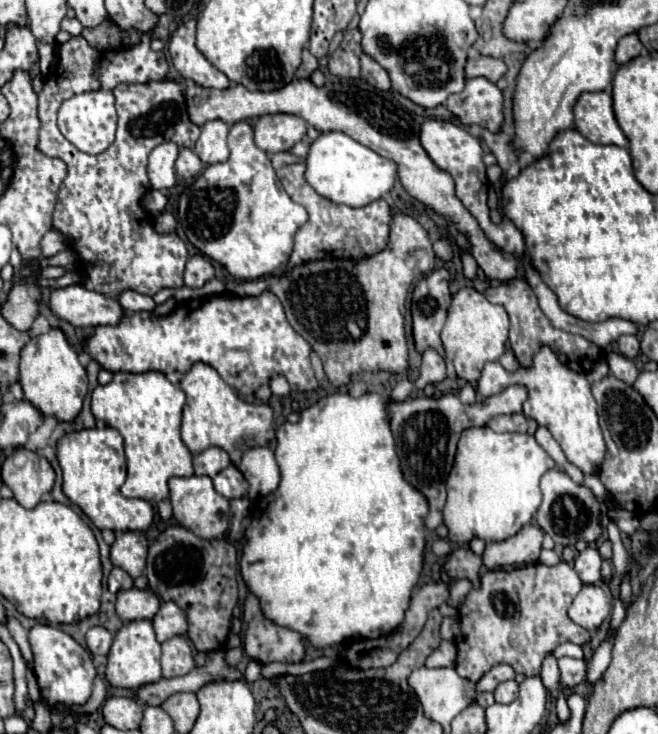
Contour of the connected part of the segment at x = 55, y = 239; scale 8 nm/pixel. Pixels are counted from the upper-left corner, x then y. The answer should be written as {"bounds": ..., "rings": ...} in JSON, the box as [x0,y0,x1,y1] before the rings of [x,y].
{"bounds":[40,230,68,256],"rings":[[[50,230],[50,232],[46,232],[44,236],[42,236],[42,242],[40,242],[40,246],[42,246],[42,256],[54,256],[54,254],[58,254],[58,252],[62,252],[62,250],[68,250],[68,246],[66,246],[66,242],[64,242],[64,236],[60,236],[60,232],[56,232],[56,230]]]}

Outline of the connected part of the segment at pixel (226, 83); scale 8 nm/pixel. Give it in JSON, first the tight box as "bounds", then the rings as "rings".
{"bounds":[168,20,230,90],"rings":[[[188,20],[172,34],[168,50],[174,68],[182,74],[182,78],[192,80],[202,88],[216,88],[216,90],[230,88],[230,80],[226,78],[226,74],[214,68],[196,48],[196,20]]]}

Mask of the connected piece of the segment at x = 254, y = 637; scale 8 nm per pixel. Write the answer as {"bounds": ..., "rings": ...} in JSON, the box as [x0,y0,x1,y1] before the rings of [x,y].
{"bounds":[244,594,304,662],"rings":[[[248,594],[244,604],[244,652],[260,662],[300,662],[304,658],[304,640],[298,632],[276,626],[268,618],[264,618],[256,596]]]}

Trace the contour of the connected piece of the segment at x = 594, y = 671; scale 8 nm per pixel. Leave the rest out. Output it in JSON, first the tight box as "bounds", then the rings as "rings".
{"bounds":[586,632,614,684],"rings":[[[608,632],[608,636],[604,638],[604,642],[596,648],[592,660],[588,662],[588,676],[586,680],[592,684],[592,680],[600,680],[600,676],[604,674],[604,670],[610,664],[610,652],[612,652],[612,644],[614,644],[614,634]]]}

